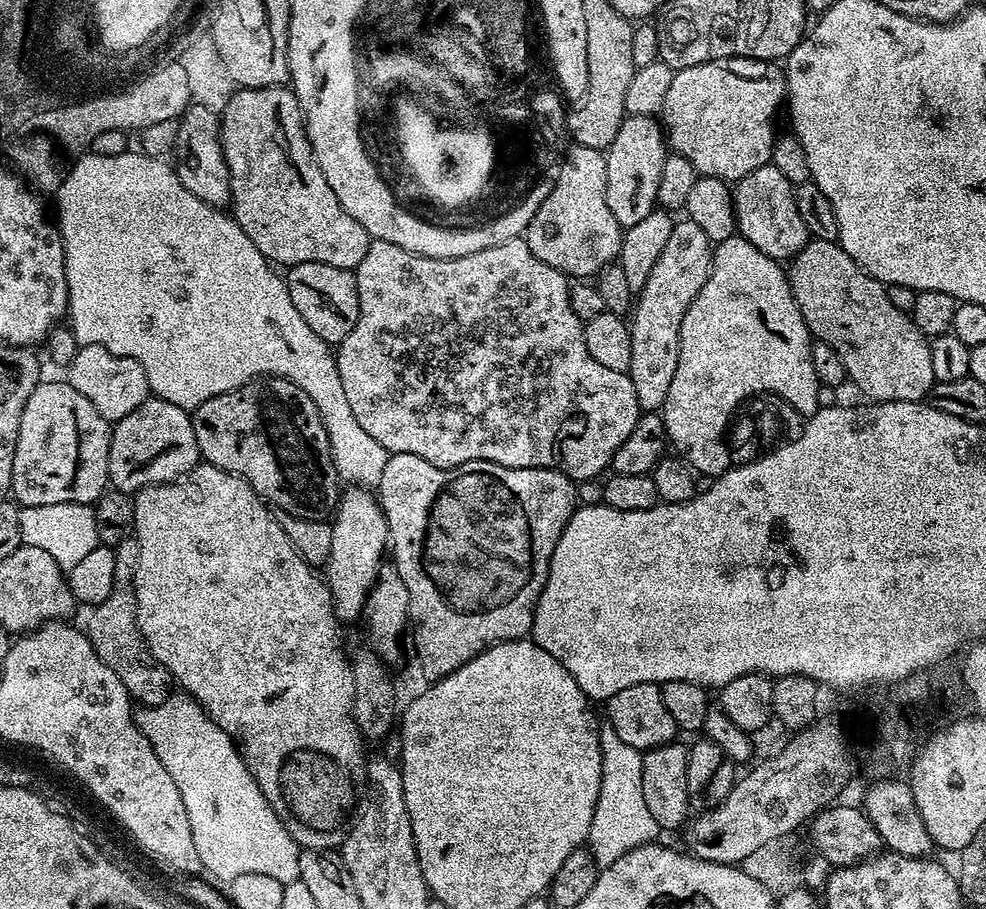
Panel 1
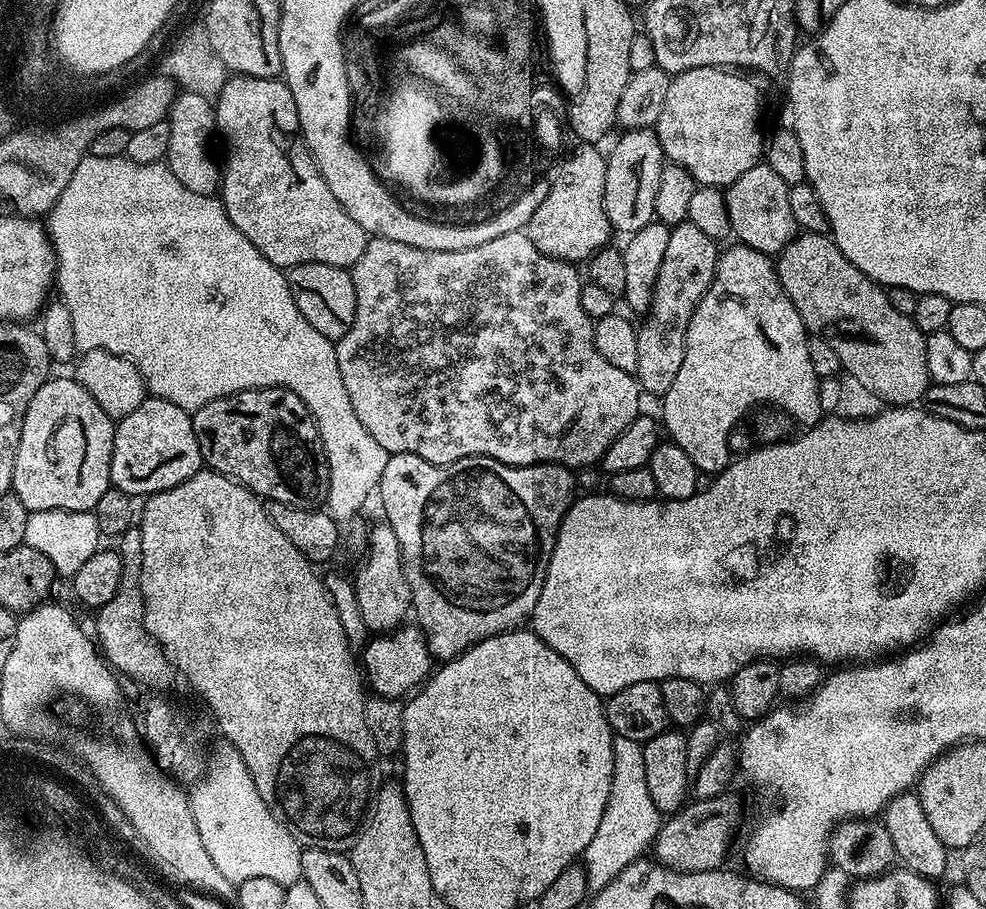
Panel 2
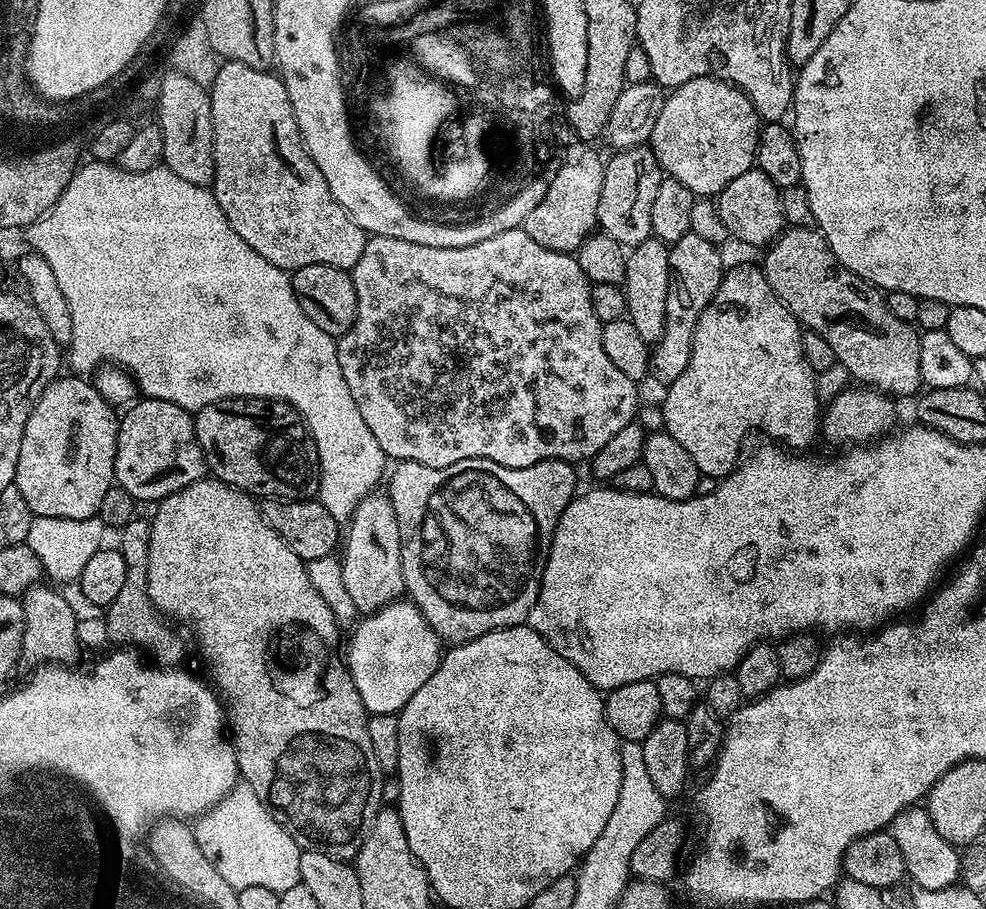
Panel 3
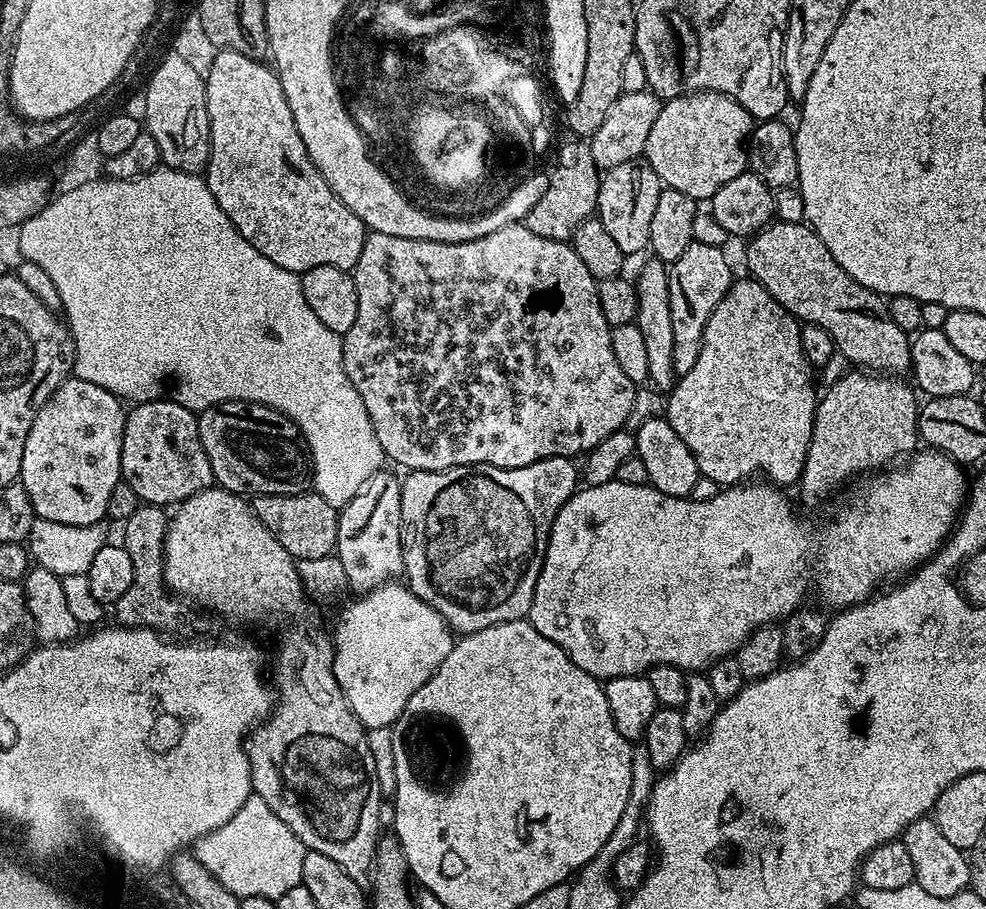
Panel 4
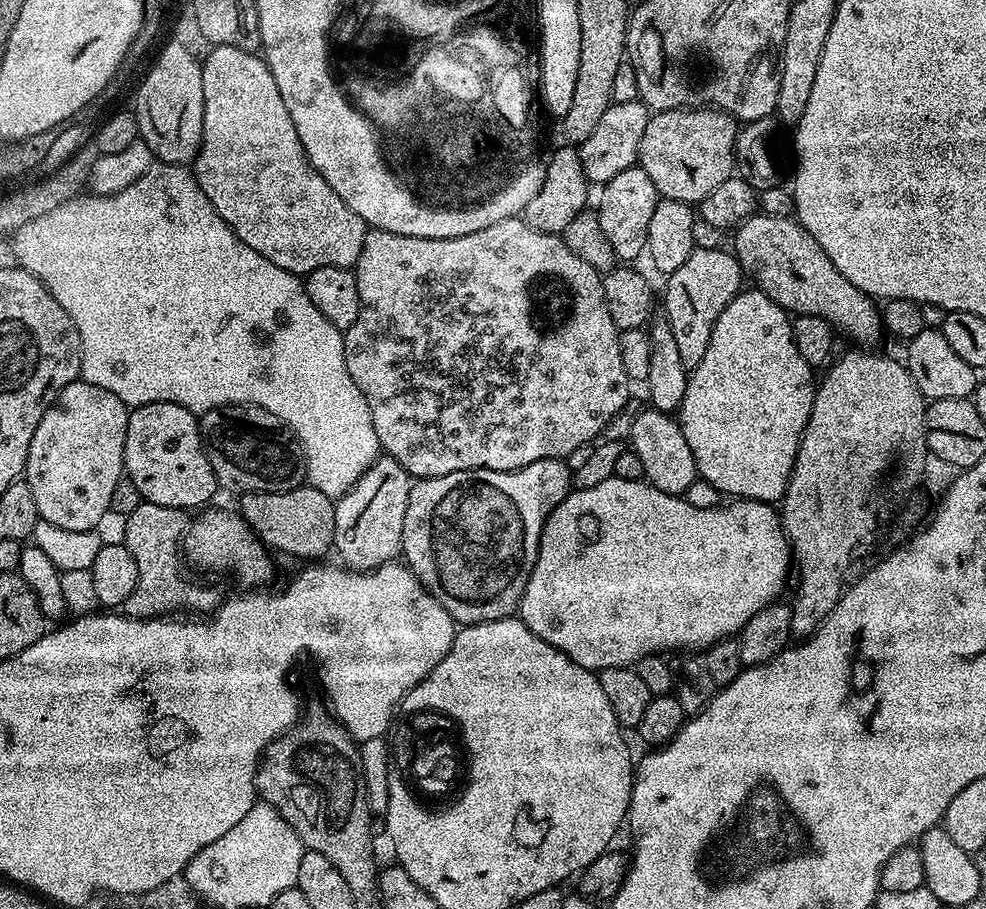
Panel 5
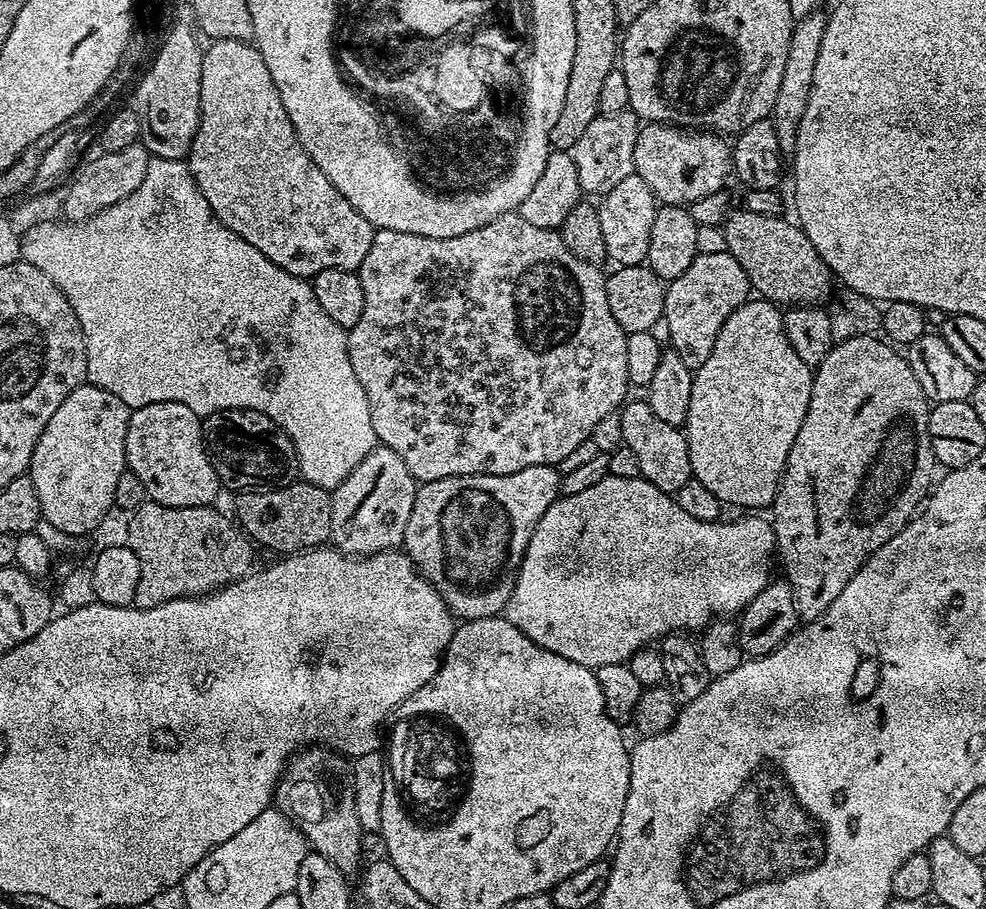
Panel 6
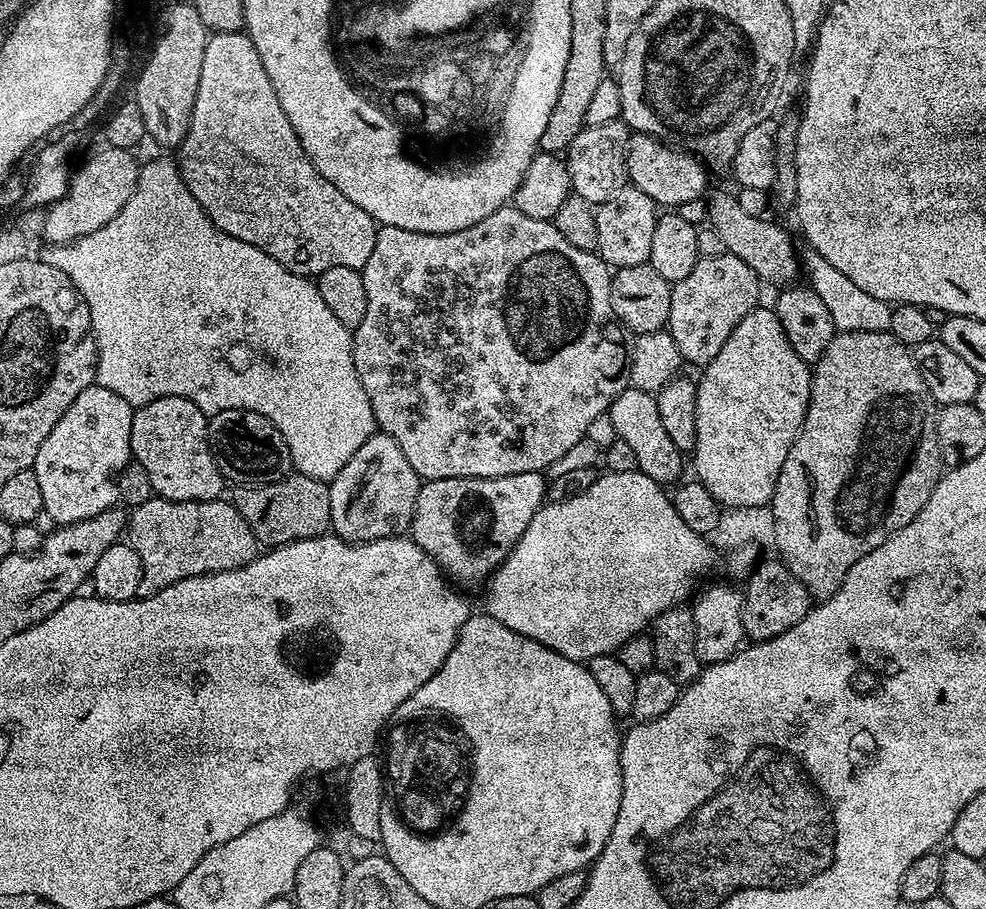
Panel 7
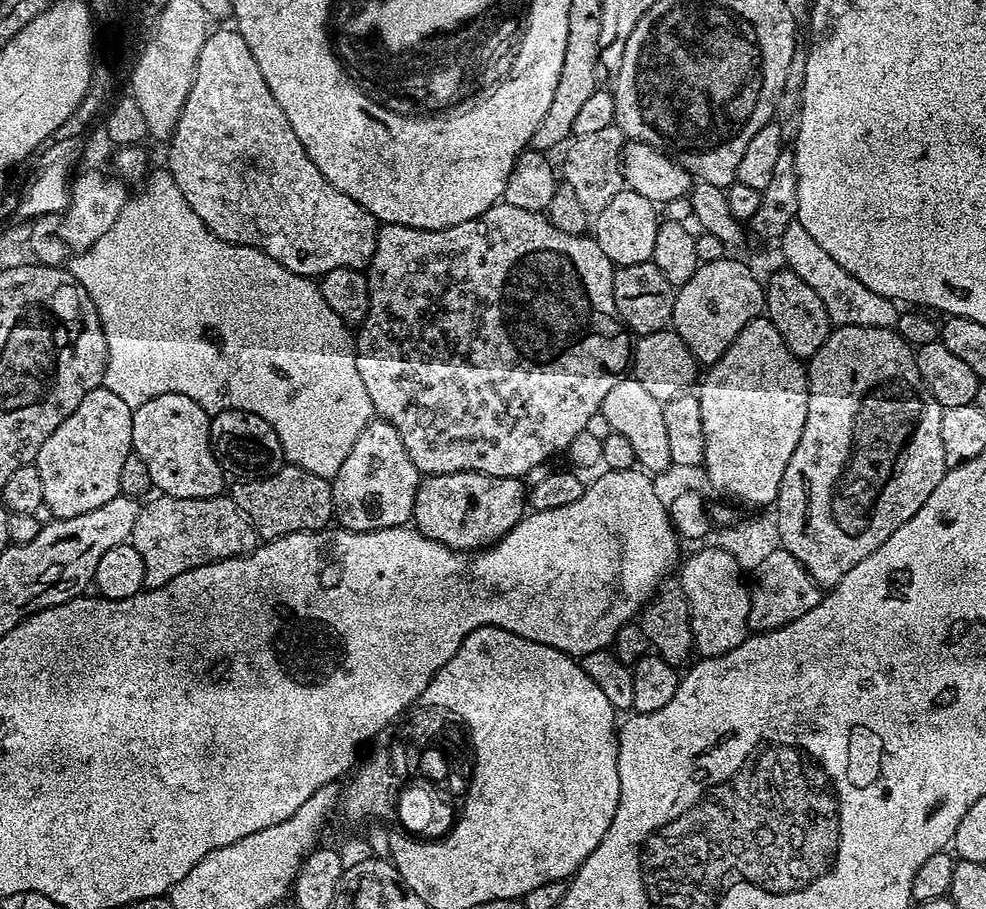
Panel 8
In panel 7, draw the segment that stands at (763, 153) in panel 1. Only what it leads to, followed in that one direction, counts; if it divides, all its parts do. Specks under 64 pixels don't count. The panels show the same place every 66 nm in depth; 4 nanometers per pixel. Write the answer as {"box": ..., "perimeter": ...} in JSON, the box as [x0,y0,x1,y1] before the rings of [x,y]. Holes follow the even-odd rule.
{"box":[626,132,710,210],"perimeter":[[[641,132],[629,135],[626,166],[631,187],[642,190],[642,194],[646,194],[657,206],[668,210],[679,209],[682,202],[699,200],[709,191],[710,172],[701,157],[677,150]]]}

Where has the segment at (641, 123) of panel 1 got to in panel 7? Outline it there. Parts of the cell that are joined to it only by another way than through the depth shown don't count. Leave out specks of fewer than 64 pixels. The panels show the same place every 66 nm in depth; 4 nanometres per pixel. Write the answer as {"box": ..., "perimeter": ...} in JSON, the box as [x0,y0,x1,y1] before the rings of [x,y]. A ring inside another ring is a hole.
{"box":[595,186,658,269],"perimeter":[[[625,186],[606,202],[596,208],[598,222],[598,242],[595,251],[609,269],[626,266],[642,266],[650,258],[650,245],[654,243],[654,226],[658,219],[658,206],[642,190]]]}

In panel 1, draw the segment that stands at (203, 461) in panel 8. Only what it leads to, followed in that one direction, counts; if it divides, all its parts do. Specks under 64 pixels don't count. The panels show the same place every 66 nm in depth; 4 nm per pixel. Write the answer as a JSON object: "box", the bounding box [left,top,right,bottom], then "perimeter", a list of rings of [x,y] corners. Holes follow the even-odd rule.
{"box":[108,398,202,494],"perimeter":[[[149,398],[148,400],[142,402],[137,409],[130,411],[126,417],[121,420],[117,420],[116,423],[111,425],[110,431],[112,437],[110,438],[110,446],[108,447],[108,478],[113,489],[127,494],[135,494],[142,488],[149,488],[155,484],[169,484],[171,480],[177,480],[185,476],[191,468],[196,467],[197,464],[201,463],[202,457],[200,451],[198,450],[198,438],[194,438],[194,426],[192,425],[192,417],[187,411],[178,406],[174,406],[170,402],[165,400],[158,400],[155,398]]]}

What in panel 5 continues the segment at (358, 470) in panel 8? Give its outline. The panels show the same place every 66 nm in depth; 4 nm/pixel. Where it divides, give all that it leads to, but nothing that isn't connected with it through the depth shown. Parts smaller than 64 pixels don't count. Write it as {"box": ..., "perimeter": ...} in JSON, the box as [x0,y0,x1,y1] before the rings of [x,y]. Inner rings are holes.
{"box":[334,454,412,572],"perimeter":[[[384,454],[364,471],[354,486],[350,486],[346,495],[335,501],[334,552],[351,571],[368,572],[371,568],[393,563],[401,555],[402,522],[406,522],[406,502],[412,485],[408,471]]]}

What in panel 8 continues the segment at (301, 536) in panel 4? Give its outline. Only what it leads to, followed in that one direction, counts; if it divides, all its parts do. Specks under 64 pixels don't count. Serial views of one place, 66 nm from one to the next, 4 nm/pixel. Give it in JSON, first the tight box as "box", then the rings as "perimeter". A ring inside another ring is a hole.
{"box":[230,466,334,542],"perimeter":[[[285,466],[279,468],[273,476],[236,482],[230,488],[230,495],[242,514],[252,523],[257,537],[264,542],[295,532],[317,532],[329,527],[334,520],[331,479],[310,474],[310,470]]]}

